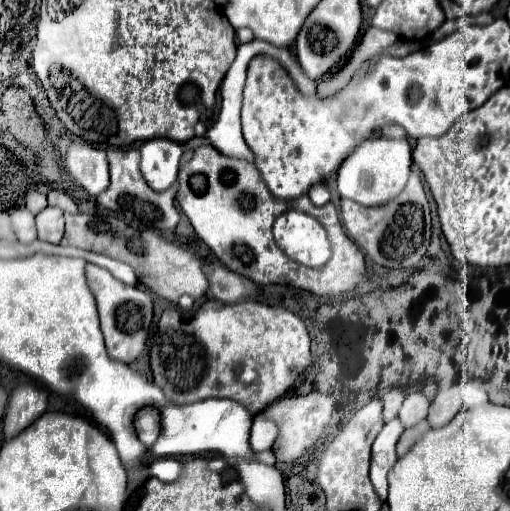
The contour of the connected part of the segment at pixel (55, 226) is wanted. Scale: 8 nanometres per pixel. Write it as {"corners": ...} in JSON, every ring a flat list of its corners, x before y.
{"corners":[[46,206,36,216,36,228,38,228,38,240,50,242,50,244,60,244,60,240,64,236,62,210,56,206]]}

